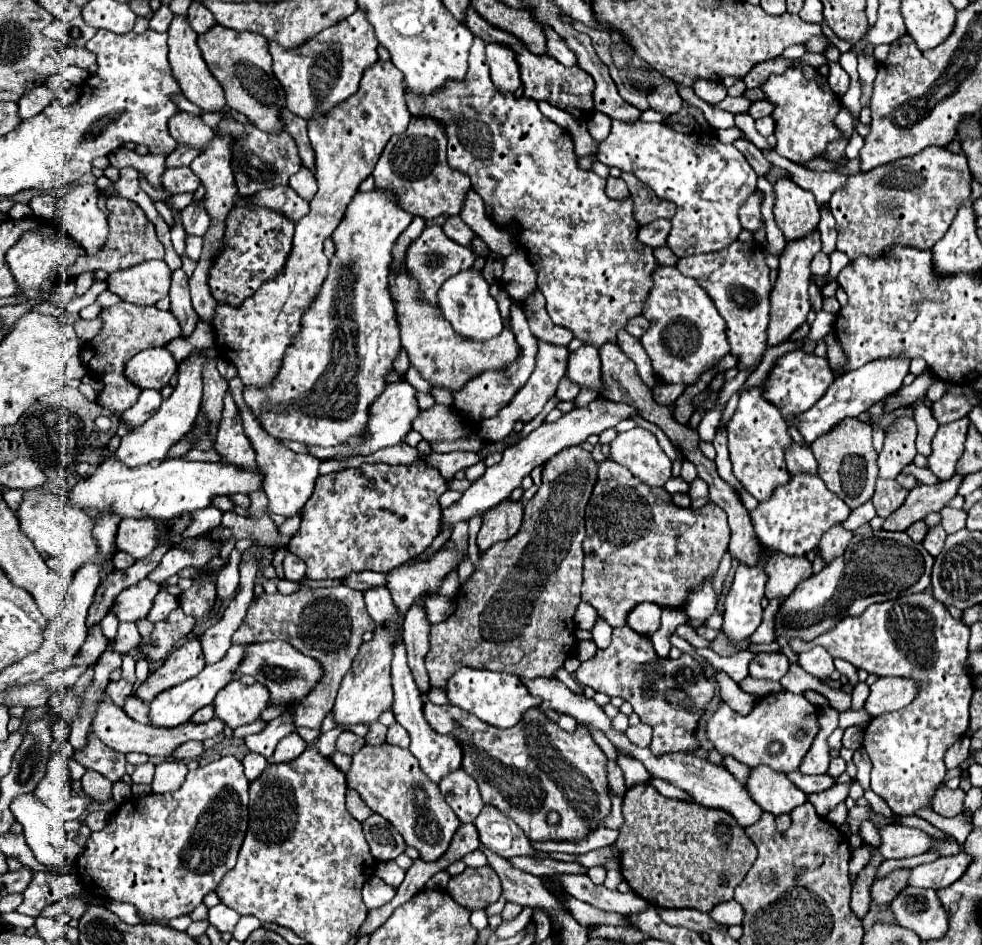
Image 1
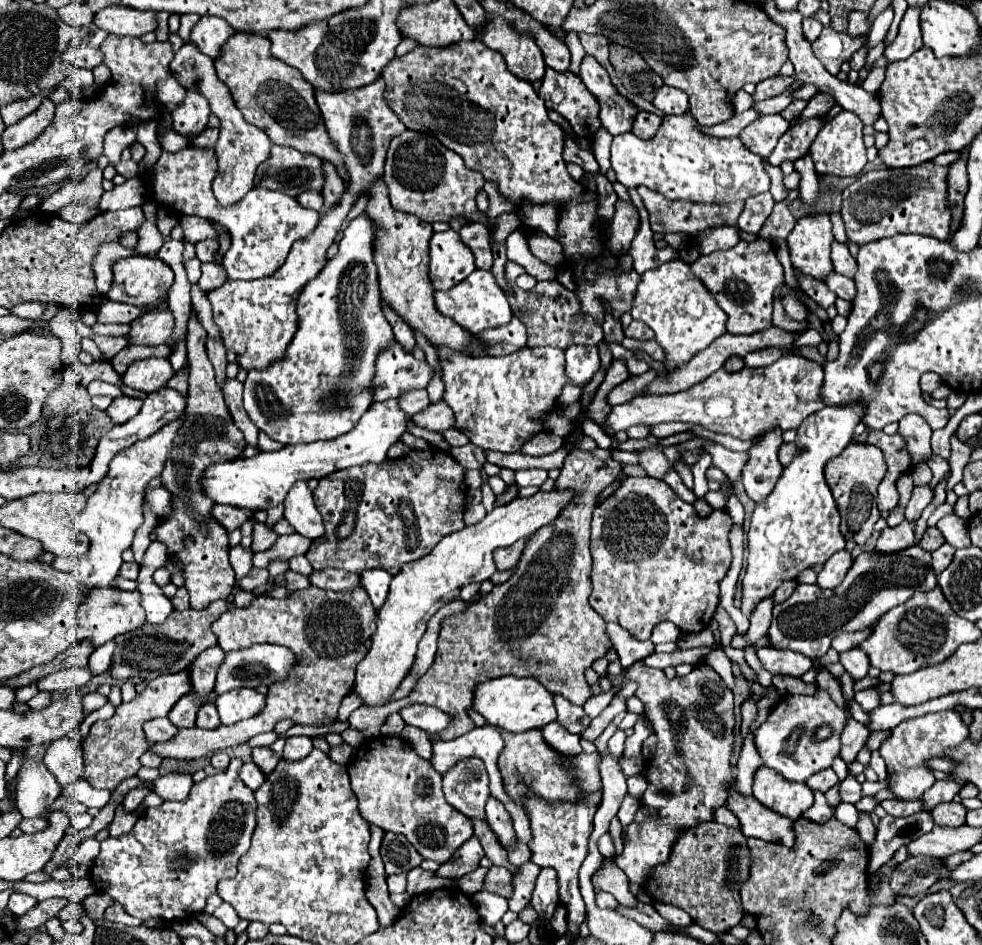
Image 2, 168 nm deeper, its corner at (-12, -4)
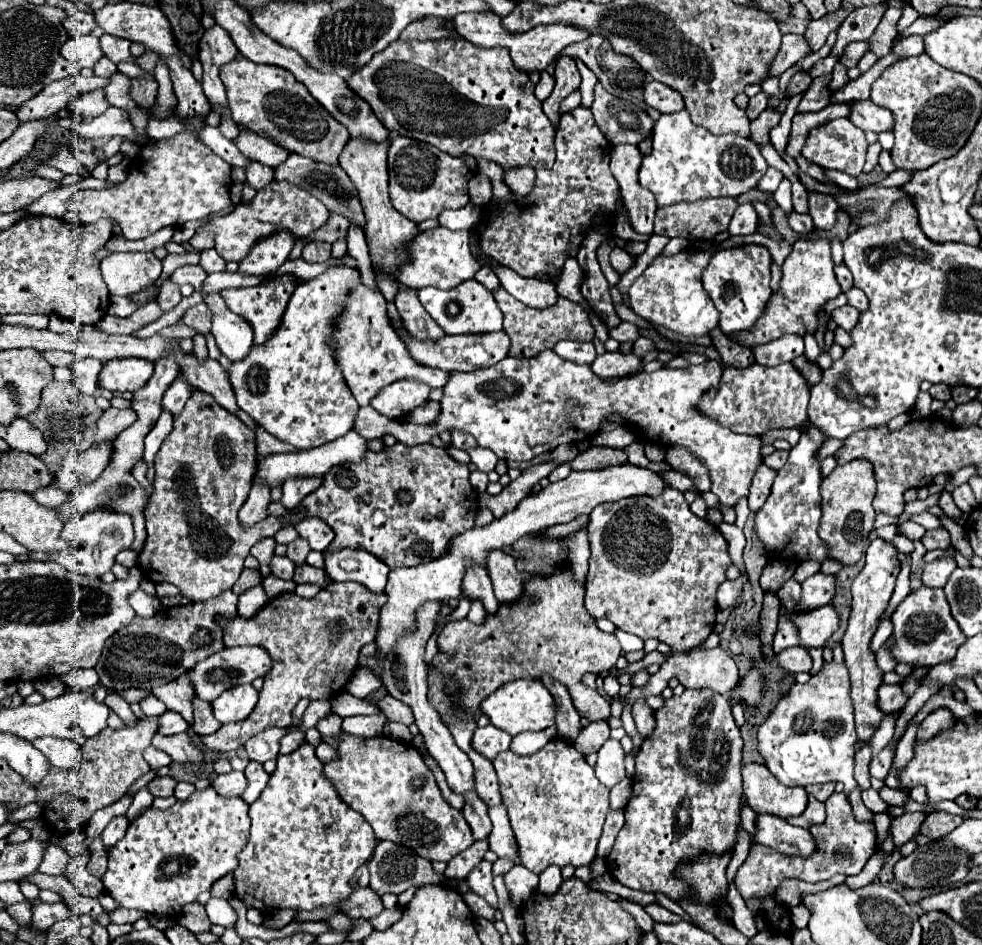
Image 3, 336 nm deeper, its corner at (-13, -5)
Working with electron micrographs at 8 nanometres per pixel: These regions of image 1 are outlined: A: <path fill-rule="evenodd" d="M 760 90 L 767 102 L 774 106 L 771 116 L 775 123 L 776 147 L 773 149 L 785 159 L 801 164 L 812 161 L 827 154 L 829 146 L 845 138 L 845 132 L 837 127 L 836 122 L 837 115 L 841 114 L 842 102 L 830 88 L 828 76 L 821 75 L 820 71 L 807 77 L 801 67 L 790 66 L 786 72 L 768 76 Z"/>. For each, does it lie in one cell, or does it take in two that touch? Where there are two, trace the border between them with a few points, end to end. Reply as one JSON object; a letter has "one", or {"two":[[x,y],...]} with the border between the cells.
{"A":"one"}

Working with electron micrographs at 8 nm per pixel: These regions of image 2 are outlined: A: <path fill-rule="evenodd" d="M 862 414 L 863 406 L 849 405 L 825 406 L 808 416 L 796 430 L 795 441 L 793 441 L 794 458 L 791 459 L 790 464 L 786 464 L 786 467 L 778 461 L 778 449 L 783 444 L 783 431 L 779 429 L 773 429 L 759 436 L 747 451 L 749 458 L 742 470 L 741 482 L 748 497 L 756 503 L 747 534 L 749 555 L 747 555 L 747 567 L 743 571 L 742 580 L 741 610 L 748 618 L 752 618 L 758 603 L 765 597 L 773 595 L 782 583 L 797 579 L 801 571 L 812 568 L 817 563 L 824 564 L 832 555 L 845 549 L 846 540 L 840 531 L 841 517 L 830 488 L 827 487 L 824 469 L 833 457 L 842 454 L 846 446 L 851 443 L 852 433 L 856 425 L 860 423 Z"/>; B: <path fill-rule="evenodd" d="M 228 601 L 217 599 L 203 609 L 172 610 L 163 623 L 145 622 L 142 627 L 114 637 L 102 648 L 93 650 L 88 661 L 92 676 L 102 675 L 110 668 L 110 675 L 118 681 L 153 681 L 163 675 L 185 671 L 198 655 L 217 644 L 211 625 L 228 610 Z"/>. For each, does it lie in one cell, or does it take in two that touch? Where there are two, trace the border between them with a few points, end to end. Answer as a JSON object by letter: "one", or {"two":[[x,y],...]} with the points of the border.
{"A":{"two":[[783,467],[771,491],[756,503]]},"B":{"two":[[114,640],[111,654],[110,667]]}}

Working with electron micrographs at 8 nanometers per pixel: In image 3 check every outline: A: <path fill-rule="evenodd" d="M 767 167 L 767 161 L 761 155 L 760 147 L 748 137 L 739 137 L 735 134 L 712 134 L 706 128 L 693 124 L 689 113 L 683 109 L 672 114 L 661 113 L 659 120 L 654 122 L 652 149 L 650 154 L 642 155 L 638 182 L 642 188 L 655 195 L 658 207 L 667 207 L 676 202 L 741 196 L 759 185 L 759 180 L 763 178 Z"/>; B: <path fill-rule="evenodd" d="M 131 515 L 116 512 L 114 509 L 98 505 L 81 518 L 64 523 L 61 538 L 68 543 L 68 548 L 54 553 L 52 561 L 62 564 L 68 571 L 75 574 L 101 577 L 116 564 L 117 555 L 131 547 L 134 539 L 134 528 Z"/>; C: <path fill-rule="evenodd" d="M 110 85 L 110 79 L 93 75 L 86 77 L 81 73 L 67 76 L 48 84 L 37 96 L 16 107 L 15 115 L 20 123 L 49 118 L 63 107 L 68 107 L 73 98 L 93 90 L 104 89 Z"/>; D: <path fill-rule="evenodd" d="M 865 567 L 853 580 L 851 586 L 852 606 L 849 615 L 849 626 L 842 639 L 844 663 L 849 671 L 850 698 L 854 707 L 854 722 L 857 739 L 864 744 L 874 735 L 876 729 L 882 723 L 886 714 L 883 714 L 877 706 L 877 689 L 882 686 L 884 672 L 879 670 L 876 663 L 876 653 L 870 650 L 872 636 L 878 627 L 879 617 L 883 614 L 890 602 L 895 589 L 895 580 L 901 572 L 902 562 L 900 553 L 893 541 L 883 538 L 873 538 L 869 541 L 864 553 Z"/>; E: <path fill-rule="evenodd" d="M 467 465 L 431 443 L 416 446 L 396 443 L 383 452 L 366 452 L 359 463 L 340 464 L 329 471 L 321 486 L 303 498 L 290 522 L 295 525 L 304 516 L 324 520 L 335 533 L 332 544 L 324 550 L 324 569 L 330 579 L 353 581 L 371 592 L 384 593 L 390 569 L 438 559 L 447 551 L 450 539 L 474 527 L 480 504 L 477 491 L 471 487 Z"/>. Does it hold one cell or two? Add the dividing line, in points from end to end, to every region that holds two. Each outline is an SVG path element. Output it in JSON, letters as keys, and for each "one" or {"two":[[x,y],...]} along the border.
{"A":"one","B":"one","C":"one","D":"one","E":{"two":[[325,554],[344,547],[358,548],[375,555],[389,569]]}}

